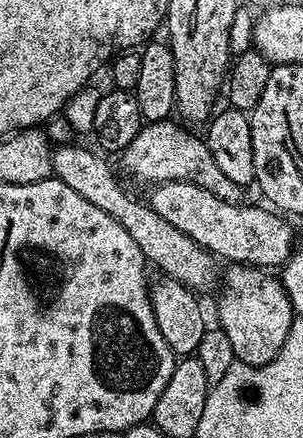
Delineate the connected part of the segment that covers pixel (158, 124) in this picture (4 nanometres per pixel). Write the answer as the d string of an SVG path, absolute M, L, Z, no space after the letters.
M171 118L144 123L137 138L133 138L133 142L129 142L127 149L121 153L124 170L135 176L137 183L147 184L146 186L187 180L190 184L201 186L201 190L209 190L209 194L225 202L240 203L244 199L244 185L232 182L228 176L221 174L202 135L190 136L186 132L188 129L181 127L180 123Z

